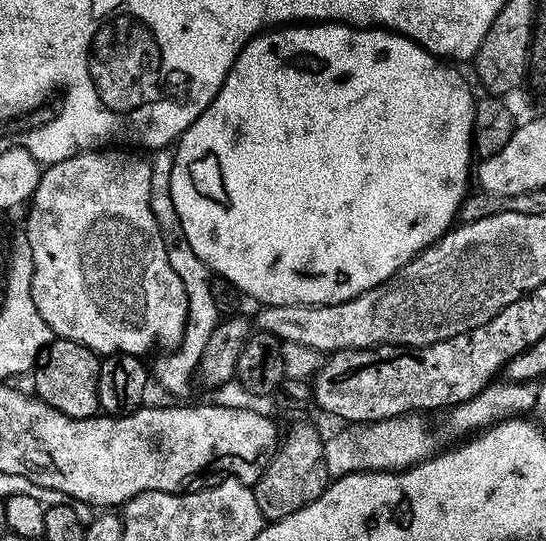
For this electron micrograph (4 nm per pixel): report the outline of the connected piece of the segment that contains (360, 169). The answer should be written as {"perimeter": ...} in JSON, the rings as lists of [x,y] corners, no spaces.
{"perimeter":[[[318,22],[316,24],[285,24],[280,28],[270,28],[257,37],[252,38],[239,52],[231,72],[225,78],[225,83],[219,88],[219,92],[211,100],[209,107],[197,117],[190,126],[181,133],[179,141],[175,146],[173,156],[173,167],[171,168],[171,200],[175,203],[175,212],[179,212],[179,224],[183,224],[183,236],[187,236],[187,244],[191,244],[195,256],[203,260],[203,264],[209,267],[214,275],[226,278],[237,290],[250,294],[257,304],[266,306],[286,306],[287,304],[303,304],[304,306],[326,306],[343,300],[351,300],[371,288],[375,288],[380,282],[386,282],[396,270],[406,266],[421,251],[433,246],[447,233],[453,229],[458,221],[458,210],[464,201],[467,191],[471,186],[471,164],[474,161],[475,151],[473,148],[473,108],[475,105],[475,94],[469,91],[467,83],[461,79],[461,74],[448,61],[442,60],[436,54],[430,54],[417,42],[413,42],[404,34],[398,34],[384,28],[362,28],[351,26],[343,22]]]}

